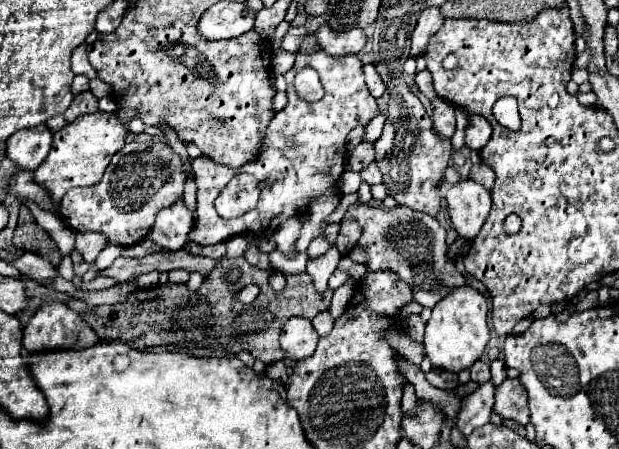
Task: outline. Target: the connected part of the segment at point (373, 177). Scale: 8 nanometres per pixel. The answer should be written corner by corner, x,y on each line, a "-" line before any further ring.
371,162
371,164
361,172
361,180
367,182
369,186
373,186
373,184
381,184
381,182
383,182
381,172
379,172
379,168
377,168
375,162

